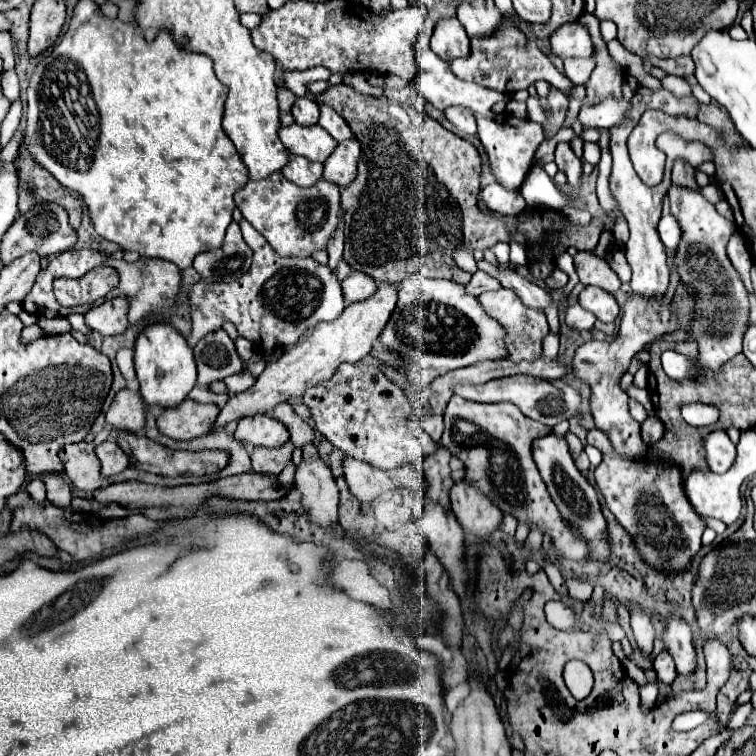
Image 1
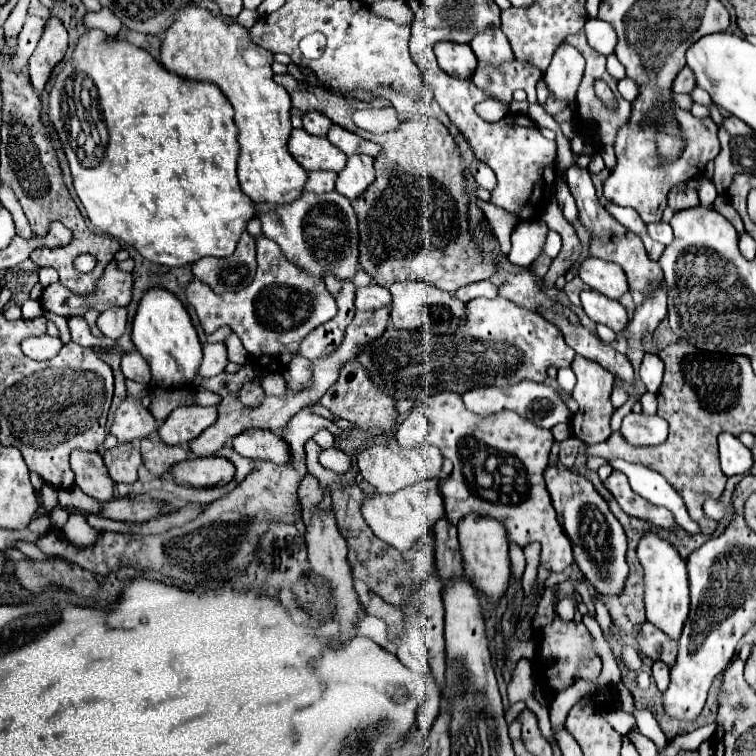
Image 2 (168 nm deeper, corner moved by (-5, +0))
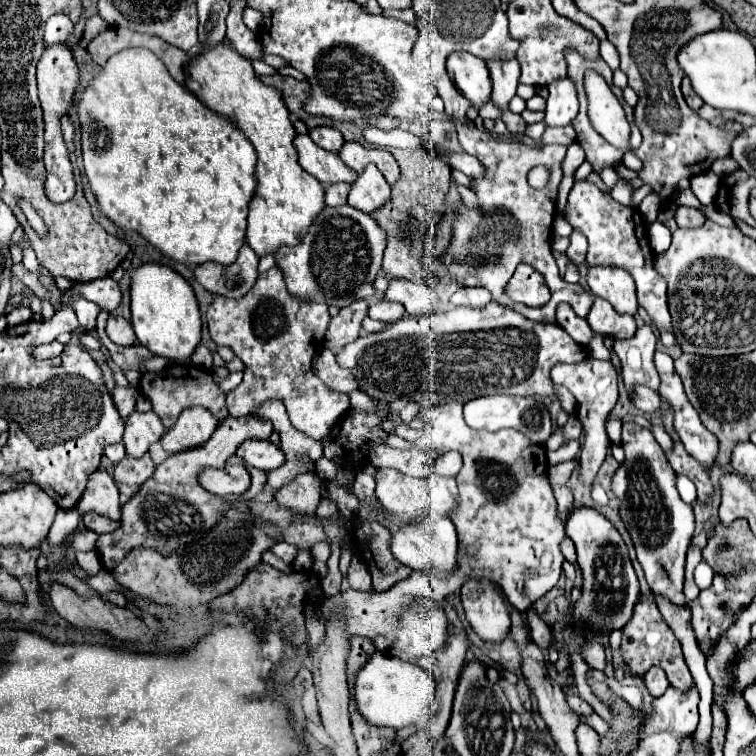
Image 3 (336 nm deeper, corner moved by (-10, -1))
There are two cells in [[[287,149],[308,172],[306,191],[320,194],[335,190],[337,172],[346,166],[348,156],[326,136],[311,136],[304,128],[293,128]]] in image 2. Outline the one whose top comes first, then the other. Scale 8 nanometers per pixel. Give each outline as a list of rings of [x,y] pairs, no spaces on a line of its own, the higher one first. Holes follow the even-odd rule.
[[[293,128],[287,141],[287,149],[306,172],[341,172],[348,159],[326,136],[311,136],[304,128]]]
[[[314,170],[308,172],[305,190],[312,193],[327,193],[335,190],[337,172],[330,170]]]

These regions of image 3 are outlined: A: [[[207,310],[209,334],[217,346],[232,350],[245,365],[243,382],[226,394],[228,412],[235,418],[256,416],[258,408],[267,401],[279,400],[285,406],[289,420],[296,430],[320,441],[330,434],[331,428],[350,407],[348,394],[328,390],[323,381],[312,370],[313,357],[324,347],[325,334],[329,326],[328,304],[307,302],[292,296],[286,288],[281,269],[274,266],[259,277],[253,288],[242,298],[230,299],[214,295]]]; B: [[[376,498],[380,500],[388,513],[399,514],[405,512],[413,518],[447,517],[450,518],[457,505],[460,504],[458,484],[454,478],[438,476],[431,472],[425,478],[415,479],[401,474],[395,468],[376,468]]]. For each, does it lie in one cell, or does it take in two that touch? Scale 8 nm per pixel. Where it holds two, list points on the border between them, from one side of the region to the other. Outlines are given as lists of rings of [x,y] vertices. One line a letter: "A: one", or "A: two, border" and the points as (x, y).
A: one
B: one

